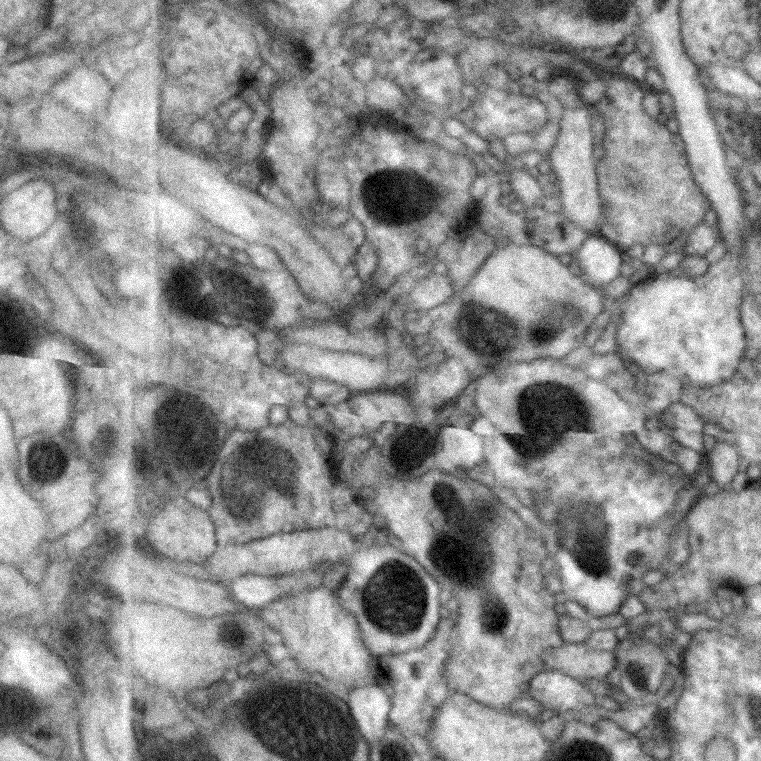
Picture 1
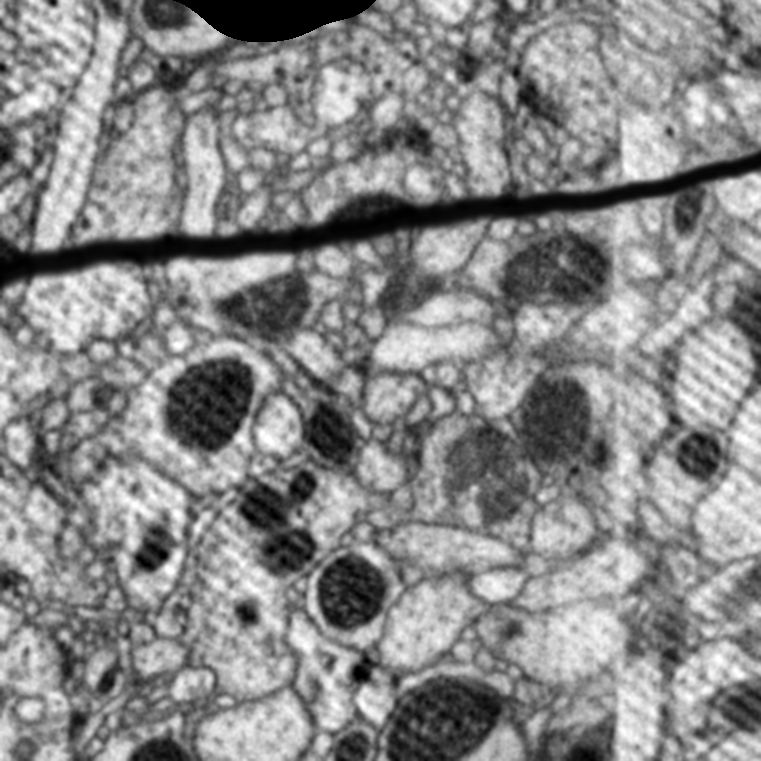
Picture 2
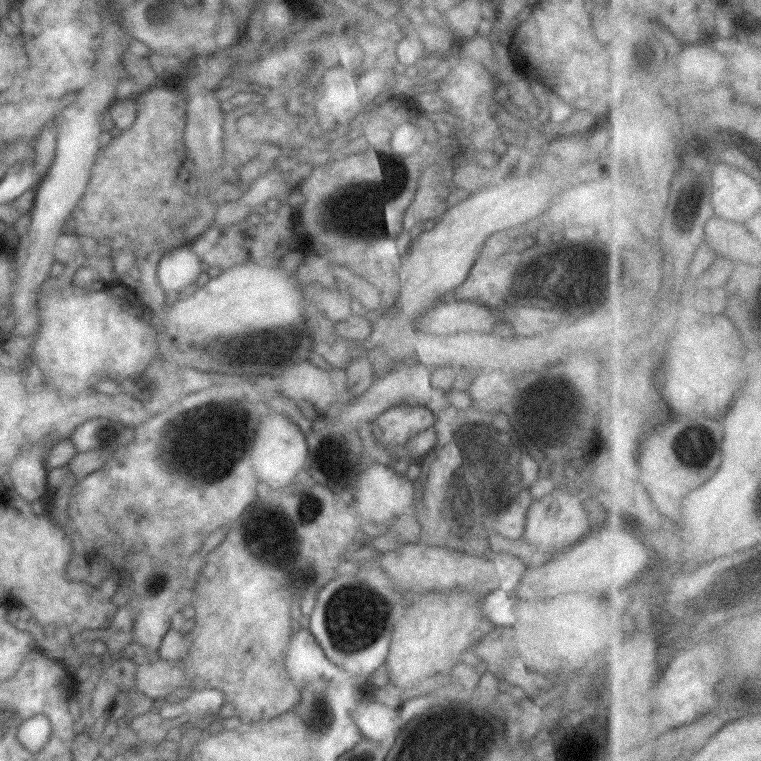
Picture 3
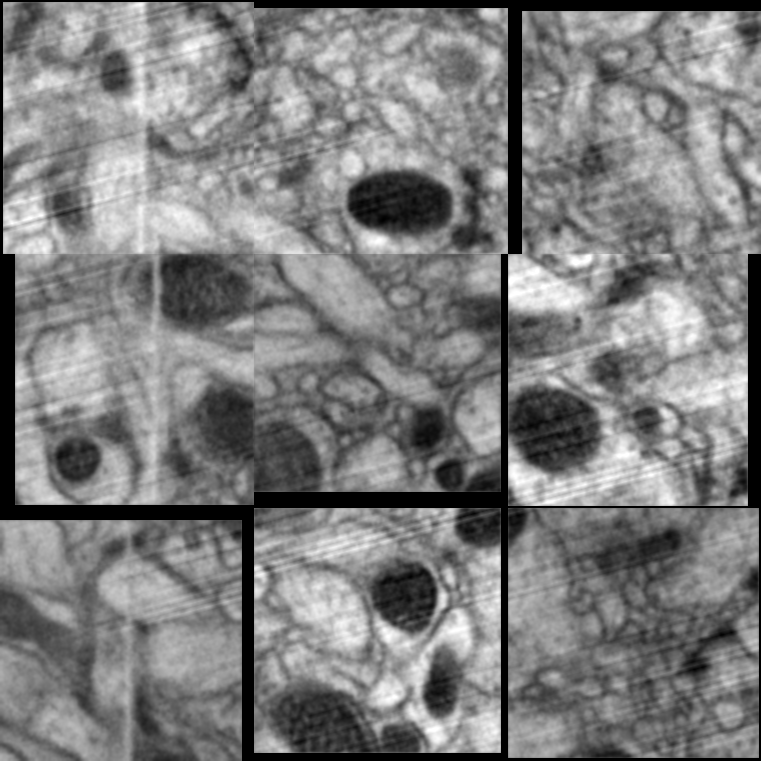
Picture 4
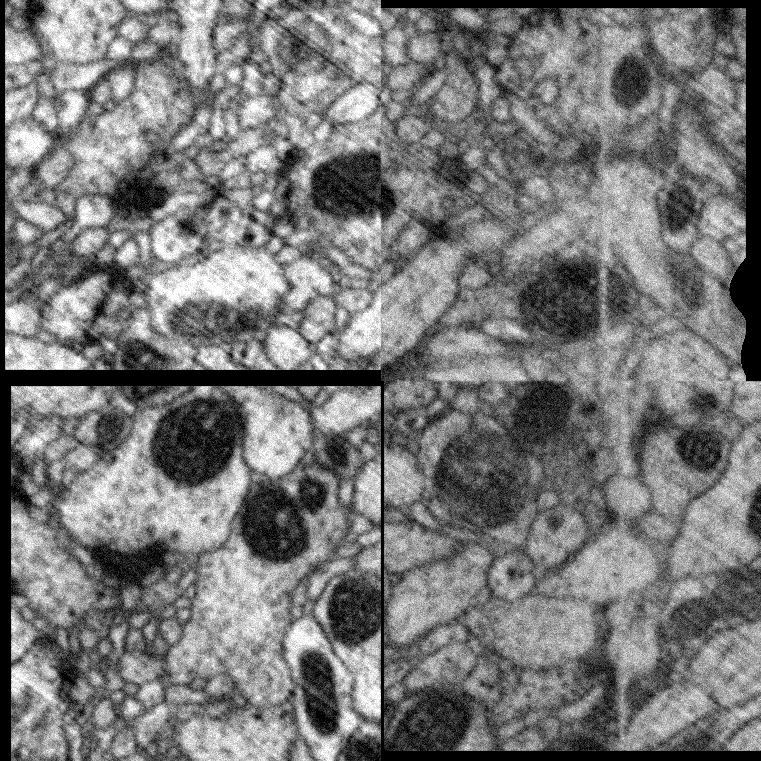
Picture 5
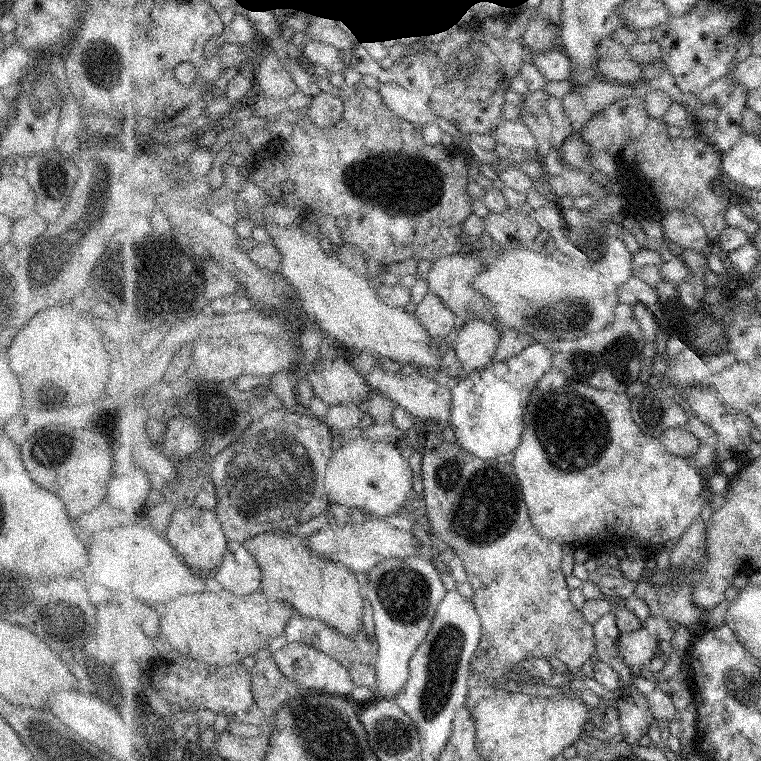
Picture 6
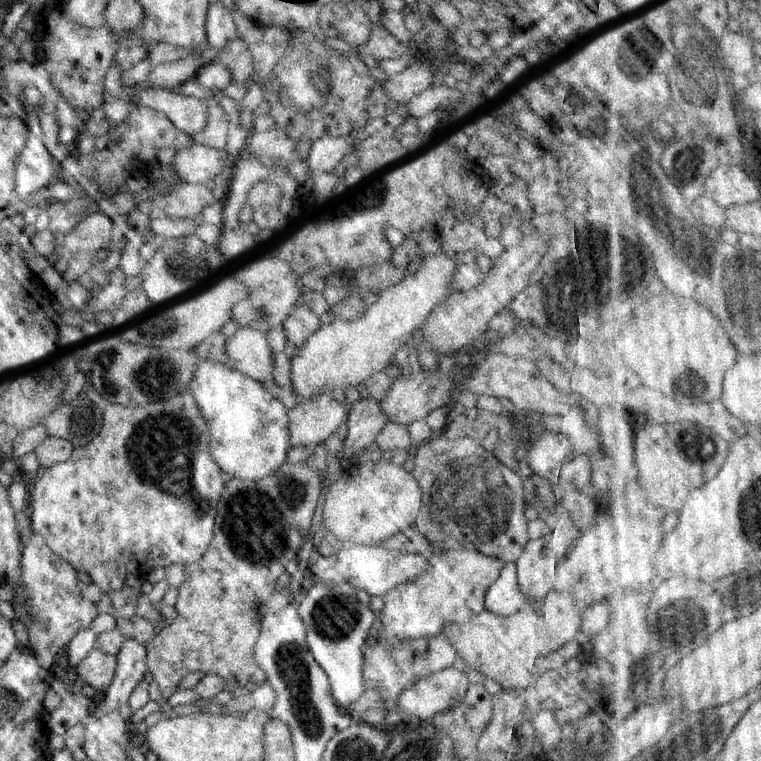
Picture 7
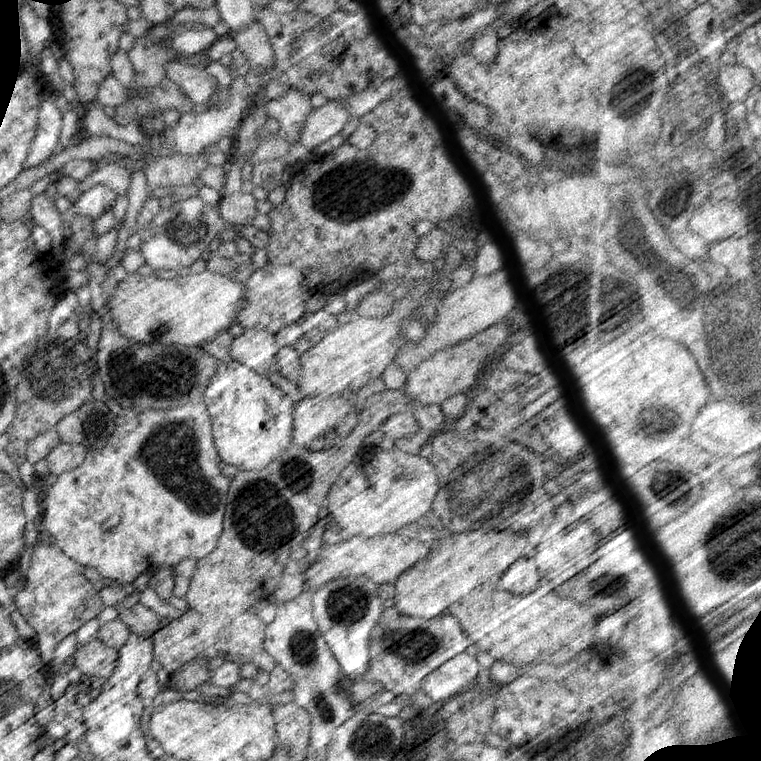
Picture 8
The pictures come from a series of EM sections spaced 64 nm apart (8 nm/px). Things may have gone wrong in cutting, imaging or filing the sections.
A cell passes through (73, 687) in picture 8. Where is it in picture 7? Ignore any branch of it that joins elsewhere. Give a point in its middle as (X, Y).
(74, 708)

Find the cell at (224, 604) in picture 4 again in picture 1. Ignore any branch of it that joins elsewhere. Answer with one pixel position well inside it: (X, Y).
(257, 593)

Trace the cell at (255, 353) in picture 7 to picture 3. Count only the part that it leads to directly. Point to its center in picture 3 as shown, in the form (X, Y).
(306, 381)

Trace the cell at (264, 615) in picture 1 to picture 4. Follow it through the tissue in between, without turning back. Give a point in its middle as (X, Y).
(329, 604)

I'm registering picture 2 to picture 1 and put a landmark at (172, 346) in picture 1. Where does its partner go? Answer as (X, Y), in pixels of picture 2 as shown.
(599, 329)

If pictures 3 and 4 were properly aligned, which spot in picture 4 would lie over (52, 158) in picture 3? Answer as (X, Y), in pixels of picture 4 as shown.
(727, 152)

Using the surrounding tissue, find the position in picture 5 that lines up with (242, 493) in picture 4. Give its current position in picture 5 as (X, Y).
(536, 485)

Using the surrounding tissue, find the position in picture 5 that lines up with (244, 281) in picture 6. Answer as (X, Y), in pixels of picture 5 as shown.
(487, 302)

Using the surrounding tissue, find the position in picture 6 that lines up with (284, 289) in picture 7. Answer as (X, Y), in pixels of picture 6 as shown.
(450, 284)

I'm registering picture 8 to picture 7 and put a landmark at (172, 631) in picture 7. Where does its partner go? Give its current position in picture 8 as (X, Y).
(182, 622)

